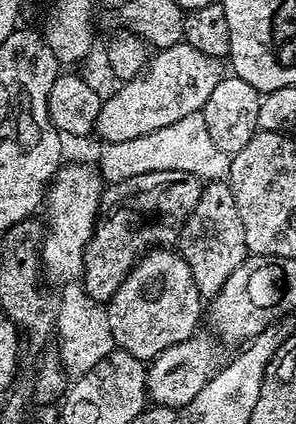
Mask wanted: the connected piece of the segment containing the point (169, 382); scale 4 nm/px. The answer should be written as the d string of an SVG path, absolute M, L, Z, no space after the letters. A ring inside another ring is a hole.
M199 330L185 342L177 342L177 346L169 346L160 356L146 365L147 398L152 405L165 408L180 408L201 390L205 390L205 382L212 380L225 363L224 345L210 331Z

